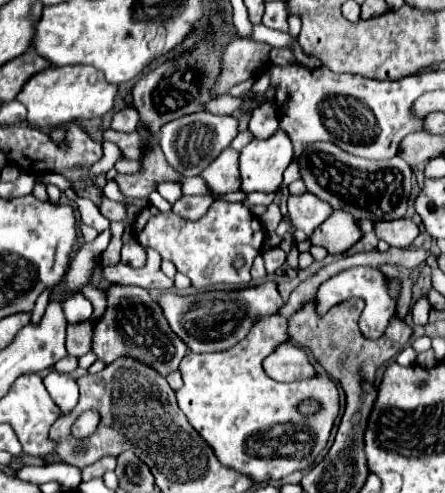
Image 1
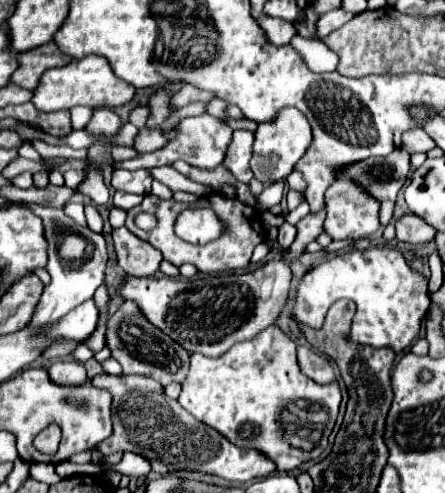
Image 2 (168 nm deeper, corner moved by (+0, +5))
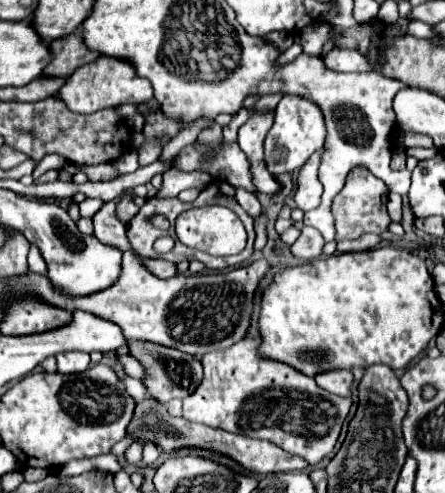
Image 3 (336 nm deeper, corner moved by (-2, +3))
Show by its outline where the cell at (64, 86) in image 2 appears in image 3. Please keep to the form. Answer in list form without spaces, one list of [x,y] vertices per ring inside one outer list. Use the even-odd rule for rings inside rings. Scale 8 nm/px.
[[[100,56],[98,60],[78,68],[72,76],[66,78],[64,86],[58,90],[58,94],[54,94],[54,98],[62,100],[72,112],[78,114],[94,114],[102,108],[112,108],[116,104],[142,104],[152,100],[152,86],[146,78],[136,76],[134,68],[130,62],[118,60],[118,58],[110,58],[110,56]]]

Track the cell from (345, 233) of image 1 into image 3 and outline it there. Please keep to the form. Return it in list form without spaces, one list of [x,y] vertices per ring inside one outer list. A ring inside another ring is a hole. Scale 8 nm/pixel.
[[[354,168],[348,174],[344,188],[334,198],[334,204],[332,204],[332,212],[336,218],[336,238],[352,240],[368,232],[382,234],[390,224],[390,216],[386,212],[386,196],[388,196],[388,188],[380,178],[370,174],[366,168]]]

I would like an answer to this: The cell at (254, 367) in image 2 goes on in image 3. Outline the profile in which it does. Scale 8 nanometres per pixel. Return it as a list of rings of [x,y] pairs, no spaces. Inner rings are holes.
[[[244,338],[228,350],[208,352],[202,358],[202,384],[194,394],[186,396],[182,412],[192,422],[256,440],[270,440],[290,454],[304,456],[310,466],[316,466],[332,452],[352,400],[332,396],[318,388],[314,378],[302,376],[302,372],[288,364],[260,358],[258,344],[258,338]]]

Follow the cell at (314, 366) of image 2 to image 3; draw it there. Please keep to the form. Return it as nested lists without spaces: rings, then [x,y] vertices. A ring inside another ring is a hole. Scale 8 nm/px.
[[[334,370],[334,372],[320,372],[316,378],[316,384],[332,394],[338,396],[350,396],[352,386],[352,372],[350,370]]]

